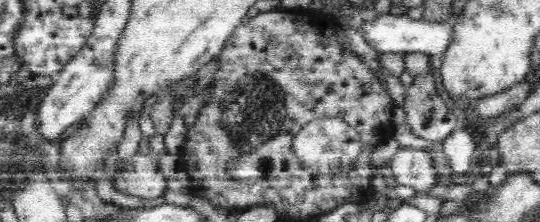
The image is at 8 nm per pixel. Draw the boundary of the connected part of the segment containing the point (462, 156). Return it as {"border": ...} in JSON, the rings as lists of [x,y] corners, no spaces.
{"border":[[[466,126],[455,129],[455,132],[443,141],[443,152],[449,160],[451,169],[457,174],[469,174],[473,156],[478,146],[478,139],[473,138]]]}

